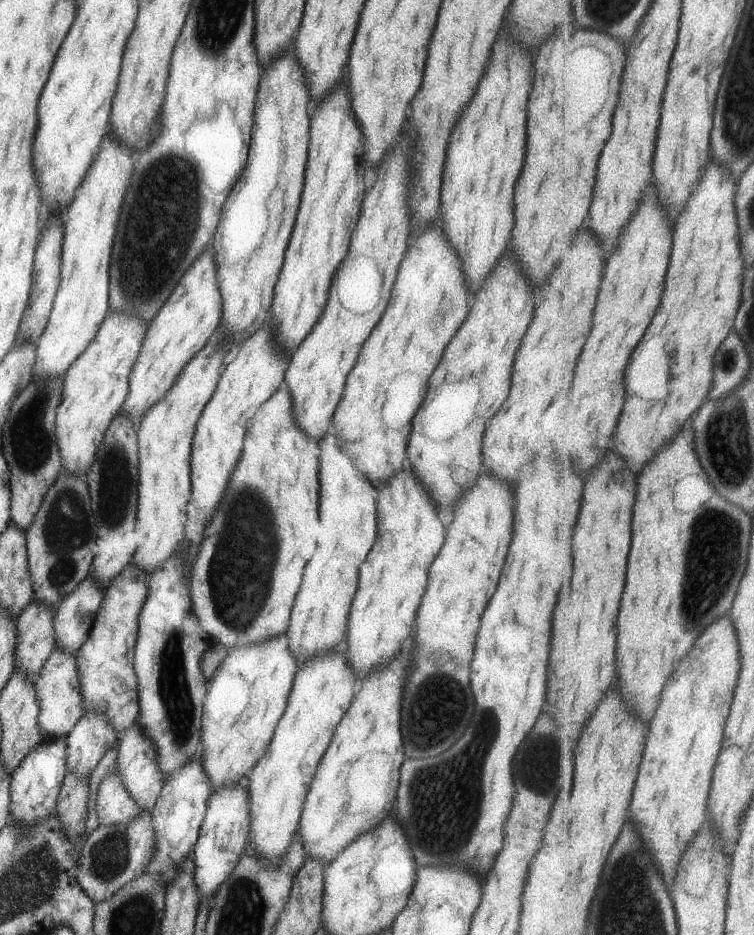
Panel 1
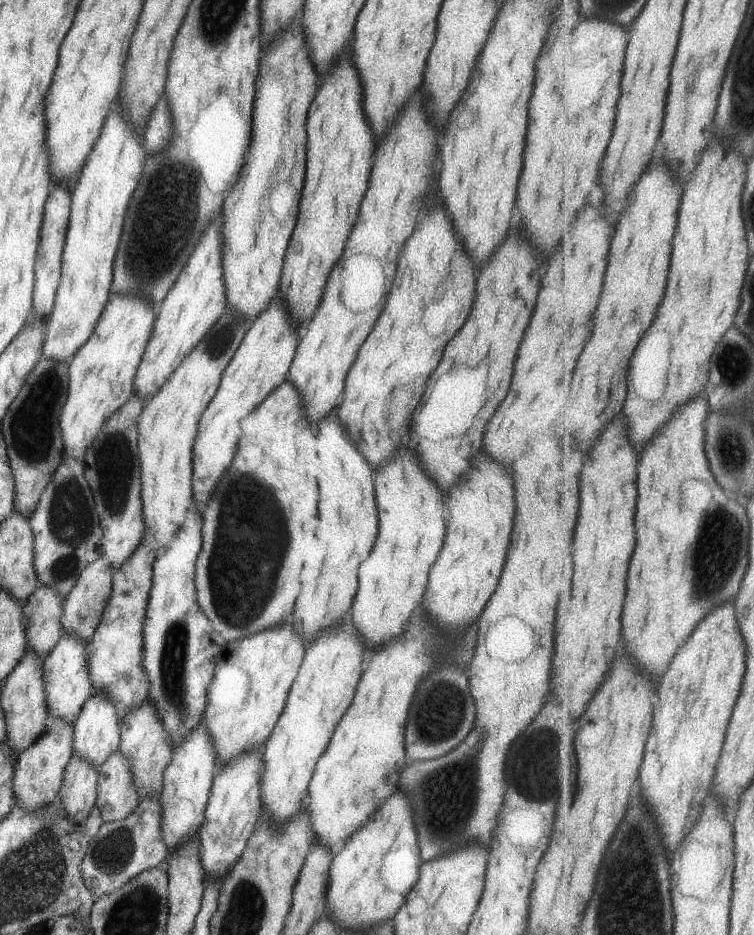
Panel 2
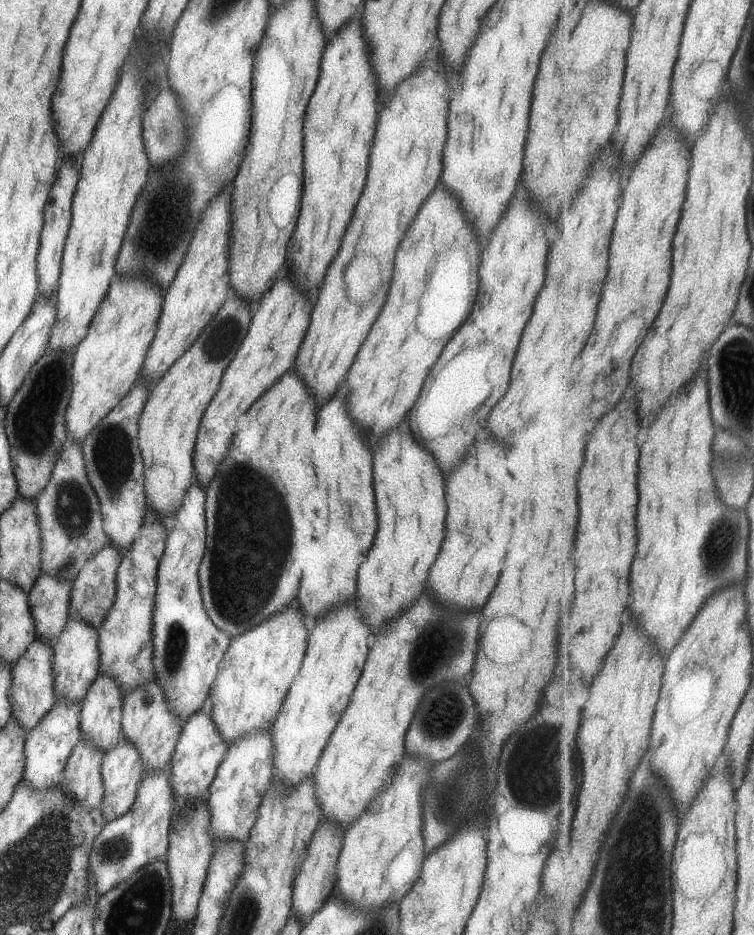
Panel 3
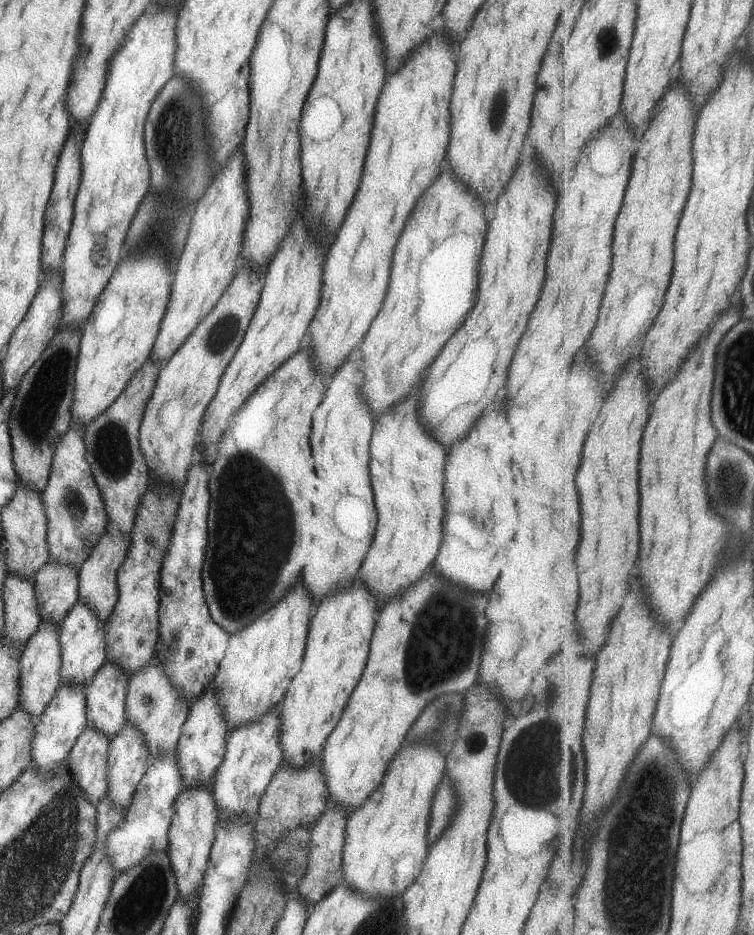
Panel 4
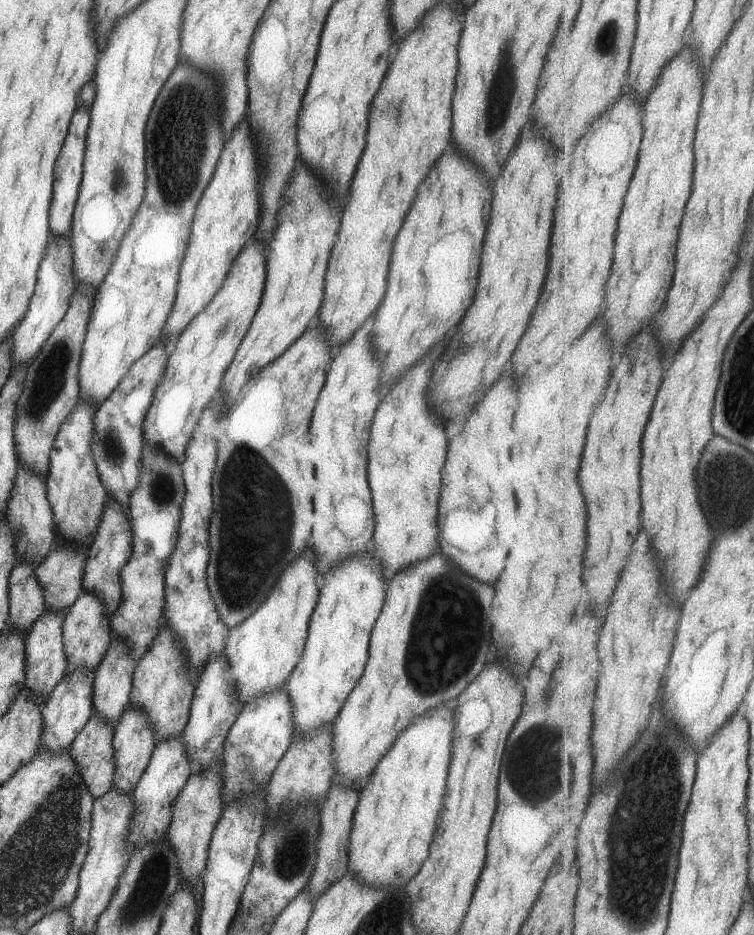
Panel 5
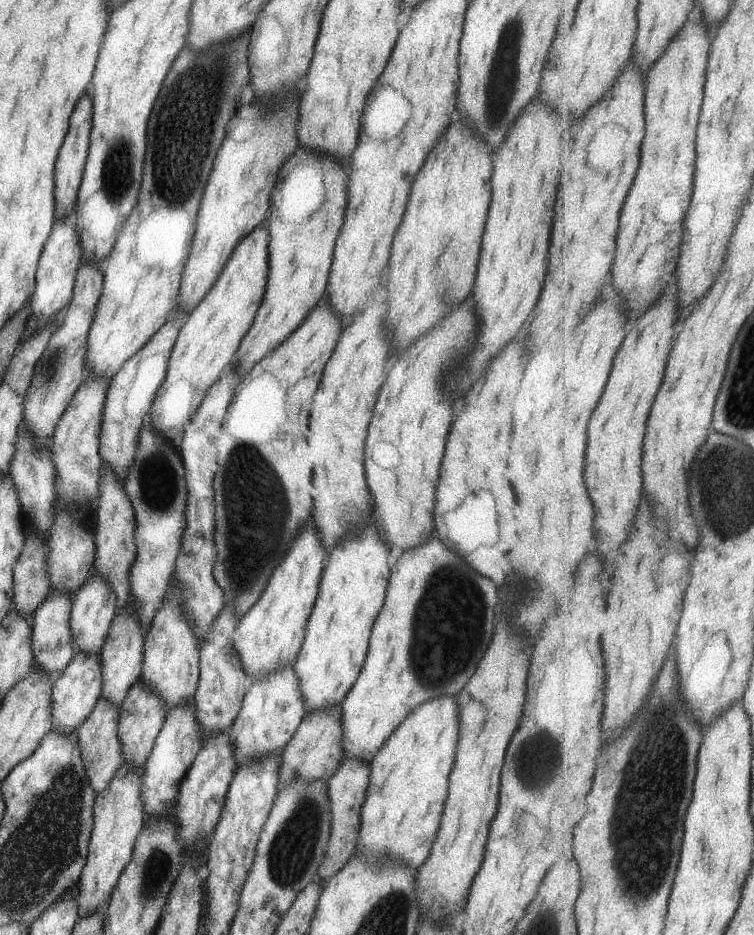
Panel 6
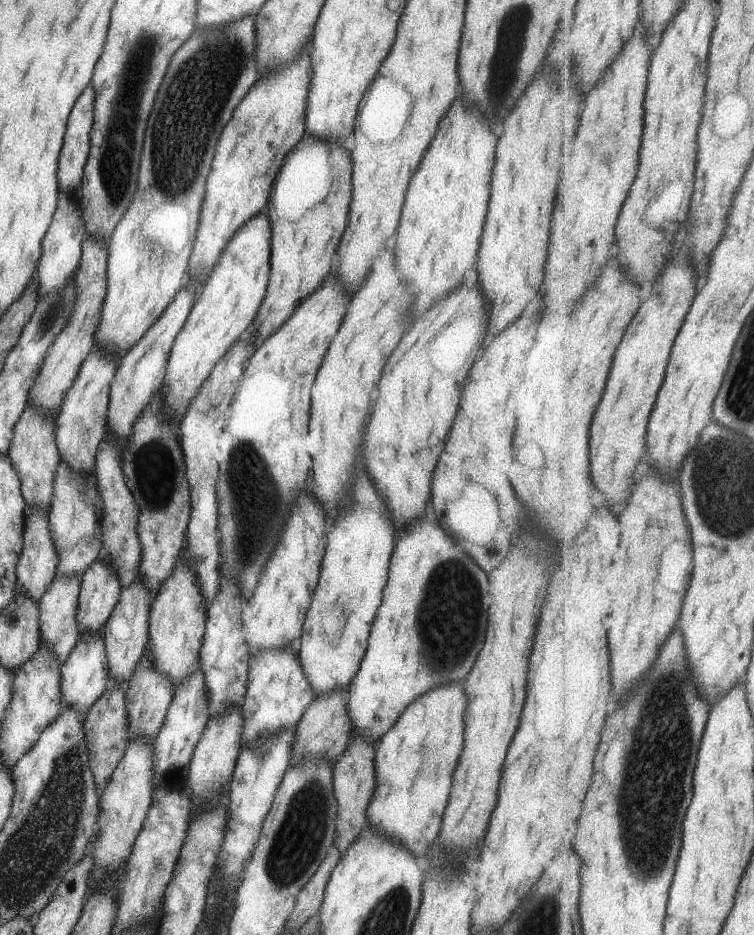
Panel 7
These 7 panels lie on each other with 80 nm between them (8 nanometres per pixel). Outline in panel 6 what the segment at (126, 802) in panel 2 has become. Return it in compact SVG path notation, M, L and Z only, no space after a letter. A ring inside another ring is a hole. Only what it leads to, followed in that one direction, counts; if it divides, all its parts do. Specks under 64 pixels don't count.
M139 680L127 691L123 702L118 706L117 734L120 751L125 763L130 763L140 769L151 752L155 737L165 718L164 702L157 698Z

